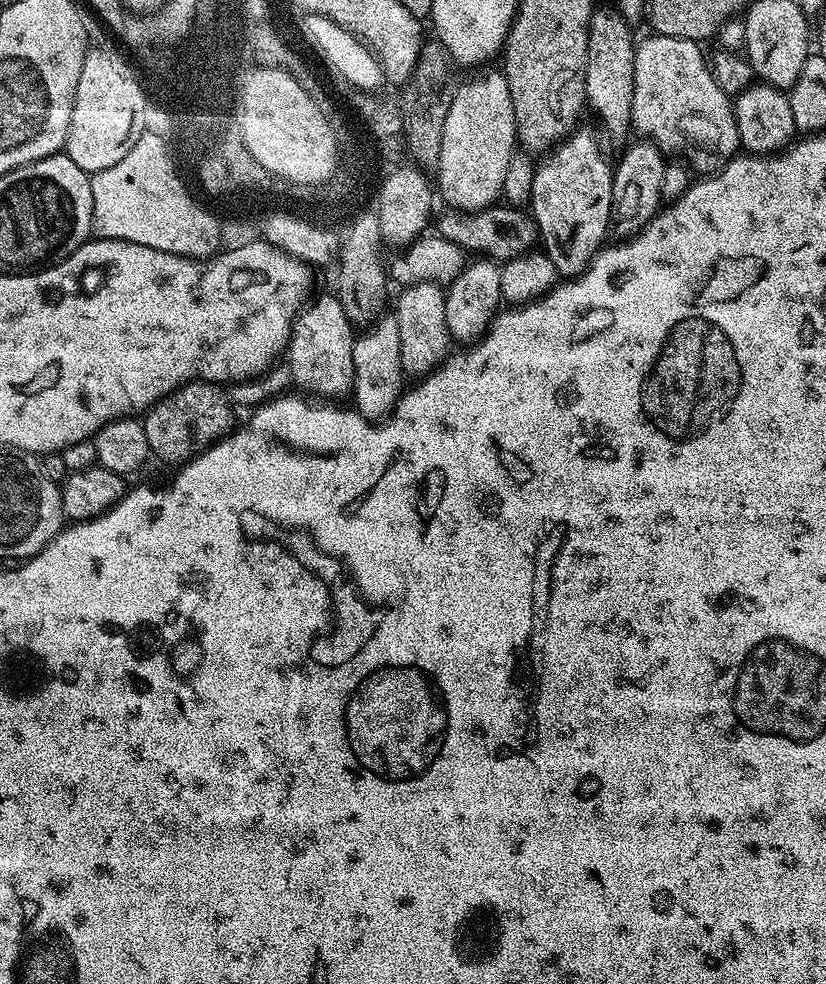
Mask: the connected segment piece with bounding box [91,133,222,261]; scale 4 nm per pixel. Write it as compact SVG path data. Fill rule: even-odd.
M142 134L142 138L138 138L138 142L134 142L134 146L130 150L130 154L126 154L126 158L122 158L122 162L114 162L114 166L110 166L101 172L91 173L92 178L92 227L95 235L101 240L125 240L132 242L138 246L150 247L154 250L160 250L166 254L176 254L178 256L191 256L193 260L203 261L205 258L211 258L221 251L222 236L216 233L216 223L214 218L217 213L208 208L200 212L202 205L196 208L201 201L188 200L188 196L184 196L184 192L180 192L180 184L176 184L176 180L172 180L172 168L168 168L168 160L164 160L164 144L160 144L160 140L156 140L156 136L146 136Z

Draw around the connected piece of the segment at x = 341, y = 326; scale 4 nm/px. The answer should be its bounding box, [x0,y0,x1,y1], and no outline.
[286,294,354,398]

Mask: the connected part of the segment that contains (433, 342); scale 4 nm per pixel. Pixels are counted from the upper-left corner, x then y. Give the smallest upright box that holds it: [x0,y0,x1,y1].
[394,281,453,378]

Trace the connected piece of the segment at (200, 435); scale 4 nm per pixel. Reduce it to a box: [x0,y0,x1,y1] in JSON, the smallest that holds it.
[143,382,233,466]

